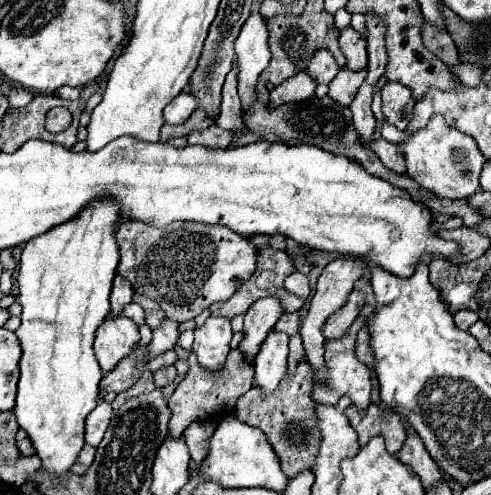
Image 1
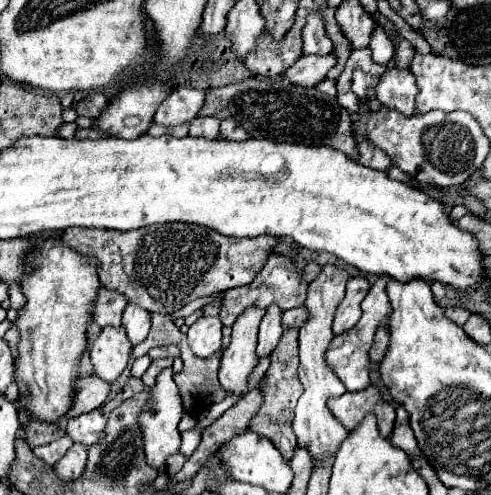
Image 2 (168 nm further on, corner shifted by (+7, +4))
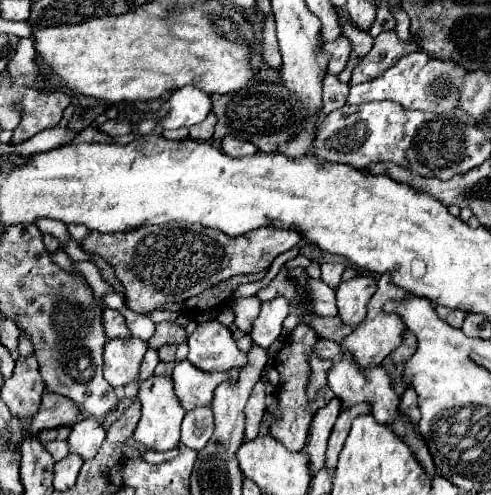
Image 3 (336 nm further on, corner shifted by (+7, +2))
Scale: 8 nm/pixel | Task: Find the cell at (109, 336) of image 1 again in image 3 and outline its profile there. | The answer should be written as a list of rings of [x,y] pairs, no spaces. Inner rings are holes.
[[[112,338],[104,346],[104,378],[110,386],[126,386],[138,376],[138,366],[148,350],[138,338]]]

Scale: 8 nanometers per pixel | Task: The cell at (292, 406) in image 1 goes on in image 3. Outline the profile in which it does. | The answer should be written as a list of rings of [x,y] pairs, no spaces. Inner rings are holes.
[[[300,322],[284,340],[284,345],[278,352],[276,360],[274,360],[276,370],[280,375],[277,394],[278,404],[280,404],[280,420],[276,424],[272,424],[270,436],[274,436],[278,442],[282,442],[290,452],[300,452],[302,450],[314,412],[324,407],[324,404],[328,404],[334,398],[334,392],[326,385],[318,392],[318,396],[313,401],[306,400],[304,388],[306,388],[306,382],[308,382],[308,374],[310,374],[306,354],[312,348],[312,344],[316,344],[316,334],[312,332],[312,328],[308,328],[308,324]]]

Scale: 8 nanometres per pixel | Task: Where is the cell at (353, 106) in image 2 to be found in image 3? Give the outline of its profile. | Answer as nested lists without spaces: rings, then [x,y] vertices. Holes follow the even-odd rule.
[[[424,50],[412,52],[400,58],[392,68],[388,68],[382,76],[350,86],[350,94],[346,104],[364,104],[374,100],[394,100],[406,110],[422,110],[422,112],[436,112],[436,114],[450,114],[458,104],[458,86],[464,78],[466,70],[456,66],[454,62],[442,62],[430,58]]]

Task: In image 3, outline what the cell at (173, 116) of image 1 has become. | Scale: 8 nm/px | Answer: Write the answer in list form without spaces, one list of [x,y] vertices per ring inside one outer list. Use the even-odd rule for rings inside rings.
[[[184,86],[174,90],[170,98],[160,106],[156,120],[162,130],[178,130],[182,126],[190,128],[202,122],[210,112],[210,96],[194,86]]]

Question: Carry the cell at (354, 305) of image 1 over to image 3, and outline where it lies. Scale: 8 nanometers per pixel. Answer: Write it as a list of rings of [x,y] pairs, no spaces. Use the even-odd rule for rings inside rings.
[[[356,276],[348,282],[340,282],[336,288],[338,316],[344,324],[356,326],[366,316],[366,304],[376,292],[376,280],[370,276]]]

